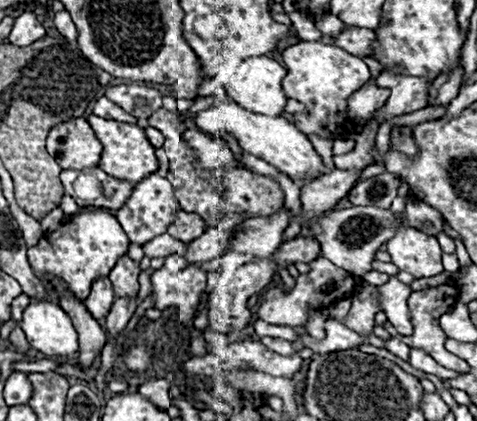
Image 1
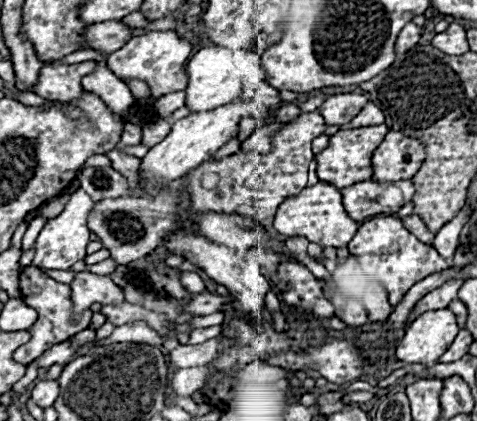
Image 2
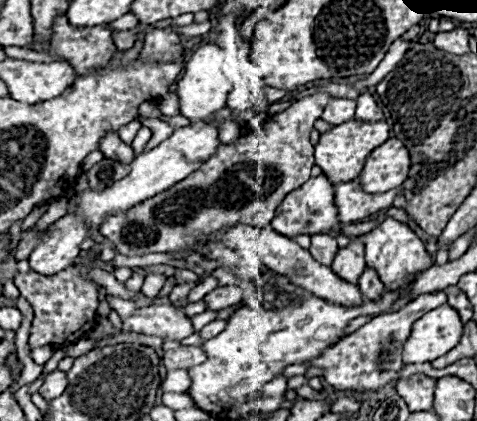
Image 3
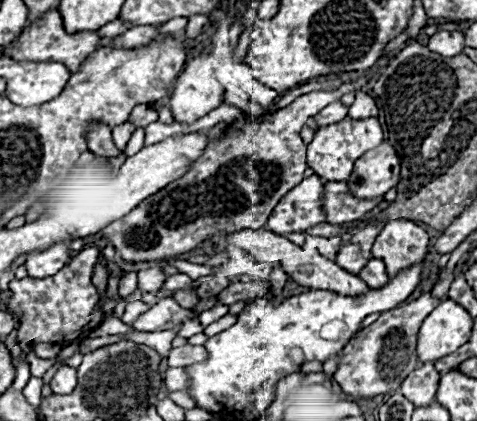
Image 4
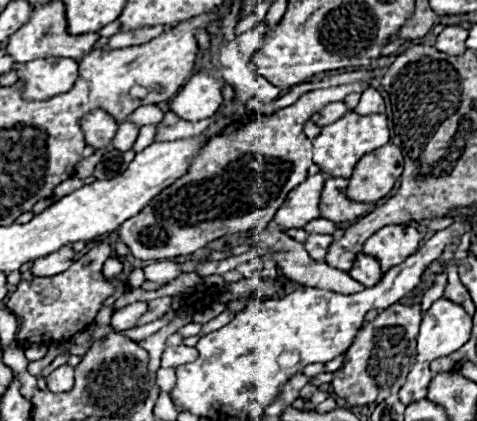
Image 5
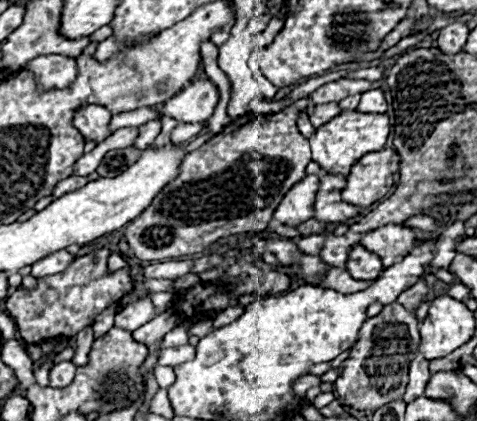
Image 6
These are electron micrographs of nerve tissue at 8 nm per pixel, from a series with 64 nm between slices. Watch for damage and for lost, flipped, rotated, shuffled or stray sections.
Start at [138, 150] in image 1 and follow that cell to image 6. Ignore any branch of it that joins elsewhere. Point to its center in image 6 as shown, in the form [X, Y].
[337, 145]

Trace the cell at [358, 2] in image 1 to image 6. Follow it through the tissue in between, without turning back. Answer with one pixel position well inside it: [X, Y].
[89, 8]

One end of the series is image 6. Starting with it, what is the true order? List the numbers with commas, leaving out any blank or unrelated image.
6, 5, 4, 3, 2, 1

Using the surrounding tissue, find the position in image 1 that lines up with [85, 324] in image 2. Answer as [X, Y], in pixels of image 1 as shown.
[390, 332]

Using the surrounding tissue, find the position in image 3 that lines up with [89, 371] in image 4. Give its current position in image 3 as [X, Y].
[83, 373]

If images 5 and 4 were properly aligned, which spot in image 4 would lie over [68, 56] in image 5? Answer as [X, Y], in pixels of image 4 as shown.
[62, 58]

